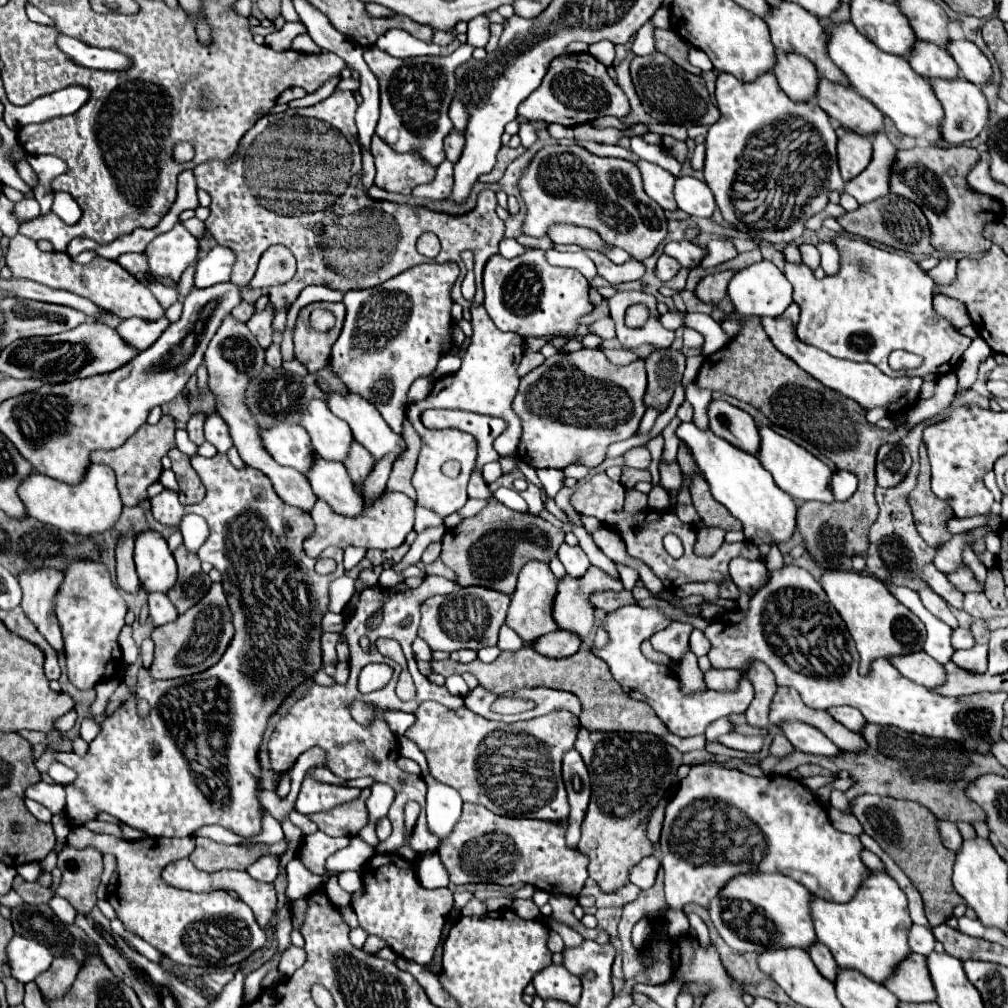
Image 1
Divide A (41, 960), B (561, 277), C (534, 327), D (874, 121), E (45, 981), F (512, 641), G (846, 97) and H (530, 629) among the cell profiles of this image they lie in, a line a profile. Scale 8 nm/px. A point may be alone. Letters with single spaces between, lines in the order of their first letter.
A
B C
D G
E
F
H

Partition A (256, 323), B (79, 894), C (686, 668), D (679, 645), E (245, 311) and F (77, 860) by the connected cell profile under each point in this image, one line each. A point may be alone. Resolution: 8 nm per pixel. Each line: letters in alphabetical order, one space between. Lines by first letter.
A
B F
C
D
E

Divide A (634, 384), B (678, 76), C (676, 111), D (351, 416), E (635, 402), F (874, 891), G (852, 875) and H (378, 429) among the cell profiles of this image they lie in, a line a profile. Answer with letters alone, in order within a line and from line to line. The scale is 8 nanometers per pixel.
A E
B C
D H
F
G

